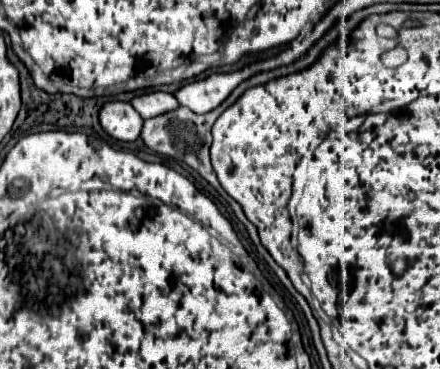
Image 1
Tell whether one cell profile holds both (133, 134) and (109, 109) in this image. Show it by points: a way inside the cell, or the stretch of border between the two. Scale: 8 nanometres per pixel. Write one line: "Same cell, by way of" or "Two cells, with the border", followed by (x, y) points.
Same cell, by way of (129, 135)

